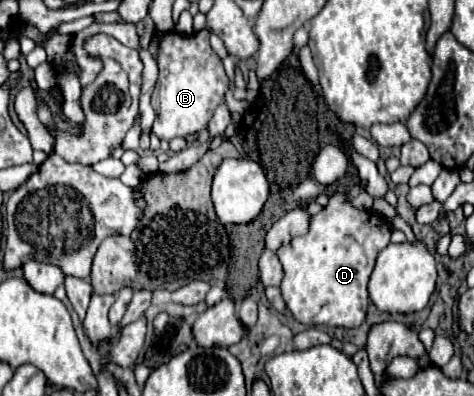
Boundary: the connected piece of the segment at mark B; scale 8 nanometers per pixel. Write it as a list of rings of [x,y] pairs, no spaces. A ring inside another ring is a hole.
[[[200,30],[192,36],[182,36],[178,32],[160,34],[158,68],[158,116],[152,124],[152,134],[160,140],[172,140],[176,136],[186,138],[206,128],[216,106],[224,102],[230,84],[222,60],[208,42],[208,32]]]

